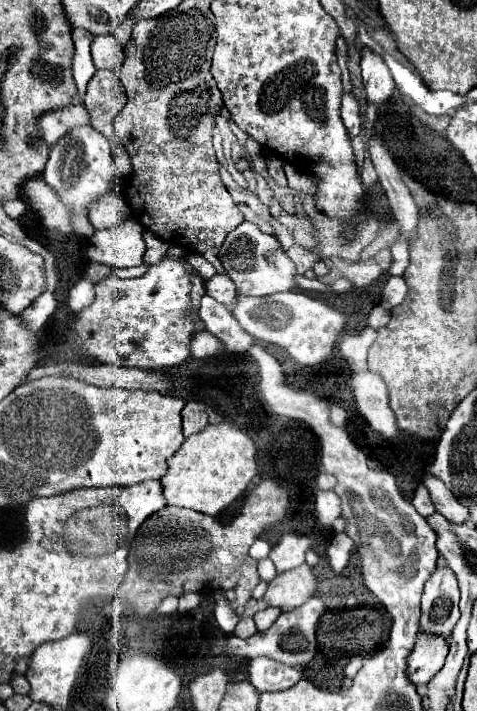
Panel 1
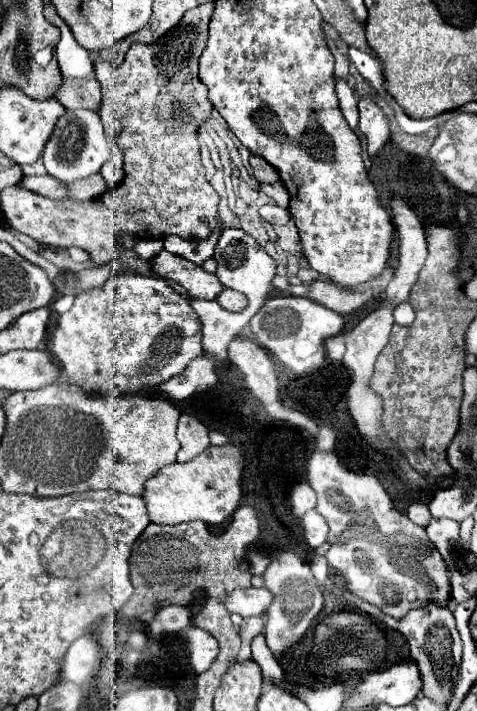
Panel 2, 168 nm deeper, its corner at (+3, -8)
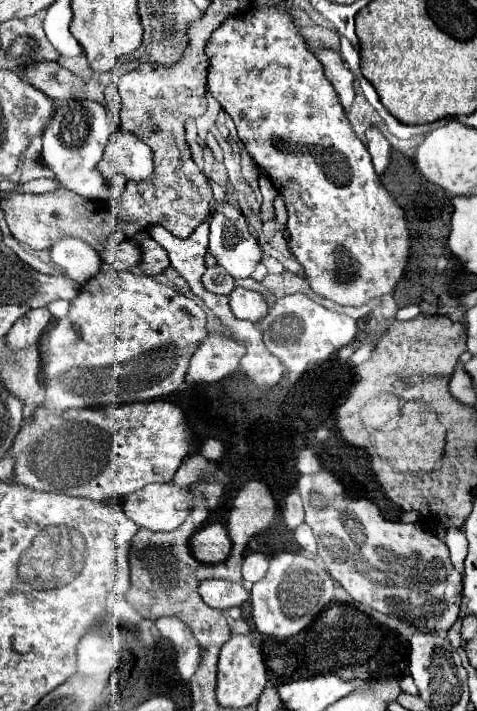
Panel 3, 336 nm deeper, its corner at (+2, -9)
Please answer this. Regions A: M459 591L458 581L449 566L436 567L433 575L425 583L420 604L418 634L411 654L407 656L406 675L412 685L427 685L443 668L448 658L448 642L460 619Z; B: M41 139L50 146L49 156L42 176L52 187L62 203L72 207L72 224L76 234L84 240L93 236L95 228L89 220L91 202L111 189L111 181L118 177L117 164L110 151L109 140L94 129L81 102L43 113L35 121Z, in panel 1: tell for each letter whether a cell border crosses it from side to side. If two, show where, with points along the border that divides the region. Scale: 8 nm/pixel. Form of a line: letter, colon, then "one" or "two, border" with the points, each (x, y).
A: two, border (418, 632), (427, 632), (441, 636), (447, 642)
B: two, border (89, 124), (71, 128), (50, 146)

